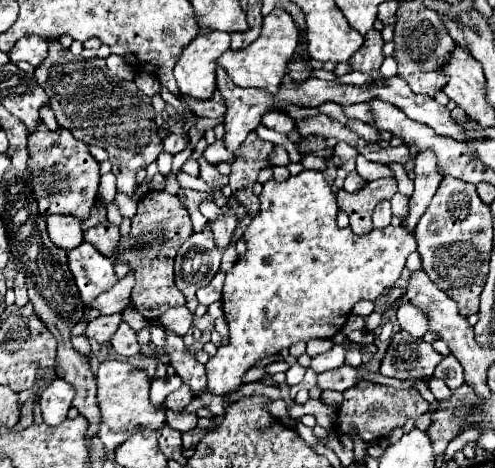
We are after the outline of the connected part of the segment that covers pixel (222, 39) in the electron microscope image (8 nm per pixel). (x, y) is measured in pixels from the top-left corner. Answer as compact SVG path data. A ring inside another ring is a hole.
M213 30L205 36L197 36L187 50L183 50L179 62L175 64L175 80L183 96L195 100L211 100L215 84L217 58L229 50L229 34Z

